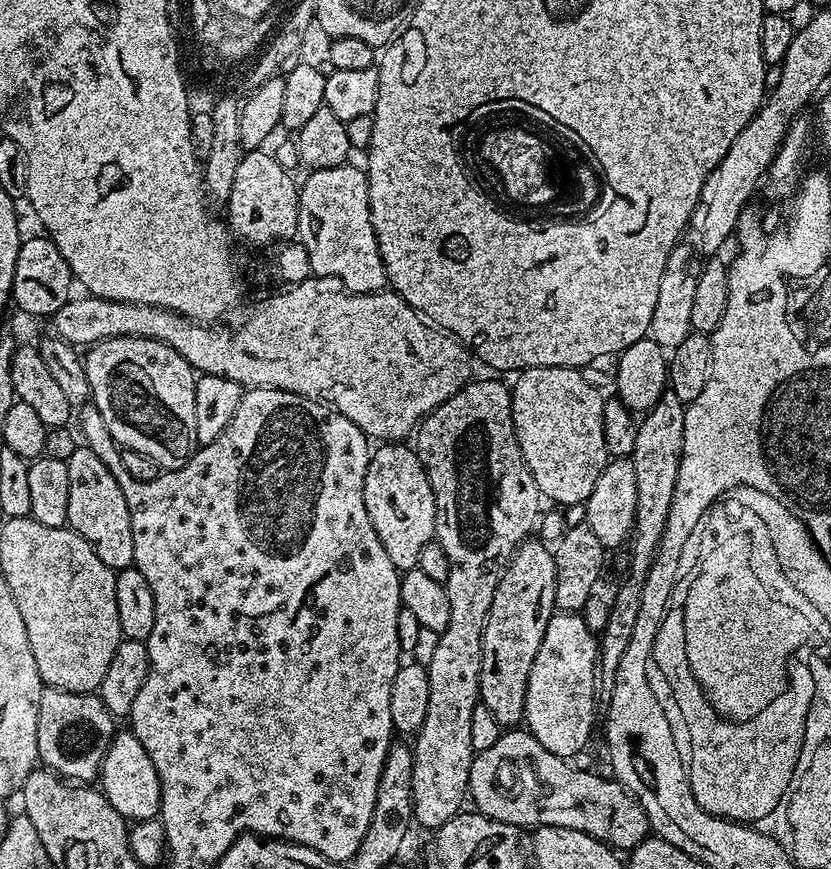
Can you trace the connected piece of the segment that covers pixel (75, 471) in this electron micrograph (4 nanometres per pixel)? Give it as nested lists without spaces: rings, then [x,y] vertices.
[[[77,446],[67,460],[70,470],[70,506],[67,527],[77,532],[82,539],[113,570],[133,567],[134,538],[130,530],[130,510],[122,488],[110,474],[110,470],[94,450]]]

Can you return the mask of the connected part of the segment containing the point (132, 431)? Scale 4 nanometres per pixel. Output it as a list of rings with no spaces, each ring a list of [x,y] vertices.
[[[137,336],[102,340],[91,345],[87,352],[83,361],[92,391],[90,400],[102,414],[102,422],[106,430],[110,430],[117,445],[120,448],[138,450],[138,454],[146,454],[146,458],[150,458],[164,470],[186,466],[186,462],[198,447],[194,430],[194,390],[197,373],[190,366],[190,362],[186,362],[186,358],[178,354],[178,350],[162,342]]]

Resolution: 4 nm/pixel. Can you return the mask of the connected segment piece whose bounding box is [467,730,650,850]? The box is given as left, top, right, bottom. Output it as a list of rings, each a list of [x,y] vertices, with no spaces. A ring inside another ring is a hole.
[[[520,730],[505,731],[490,750],[473,755],[467,795],[476,803],[475,811],[521,830],[540,826],[582,830],[613,850],[631,850],[649,839],[648,815],[619,780],[571,768],[565,757],[550,754],[531,732],[516,731]]]

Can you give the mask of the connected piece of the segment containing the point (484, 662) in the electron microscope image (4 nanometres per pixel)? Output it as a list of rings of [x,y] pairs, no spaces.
[[[540,538],[523,540],[516,545],[510,562],[504,567],[498,590],[494,590],[494,602],[482,638],[479,703],[494,714],[501,726],[516,726],[523,721],[530,666],[534,666],[538,646],[542,646],[546,626],[555,608],[556,558],[553,549]]]

